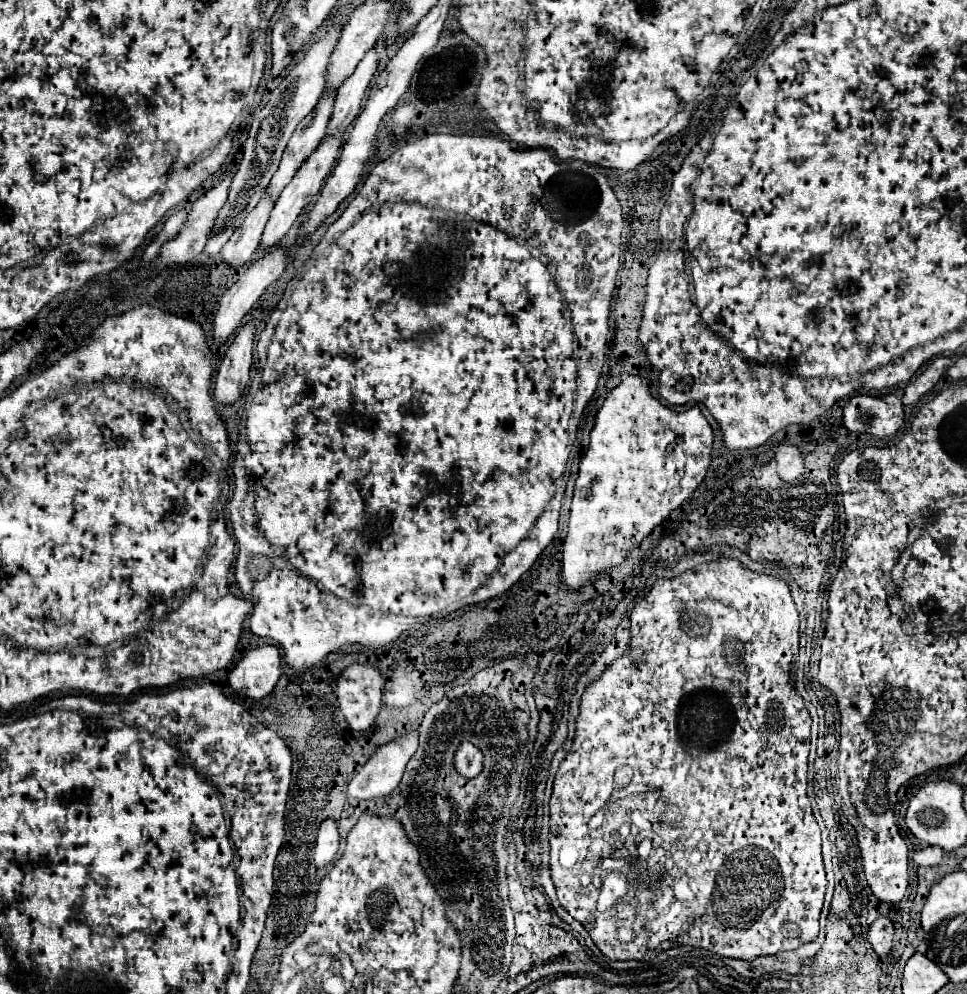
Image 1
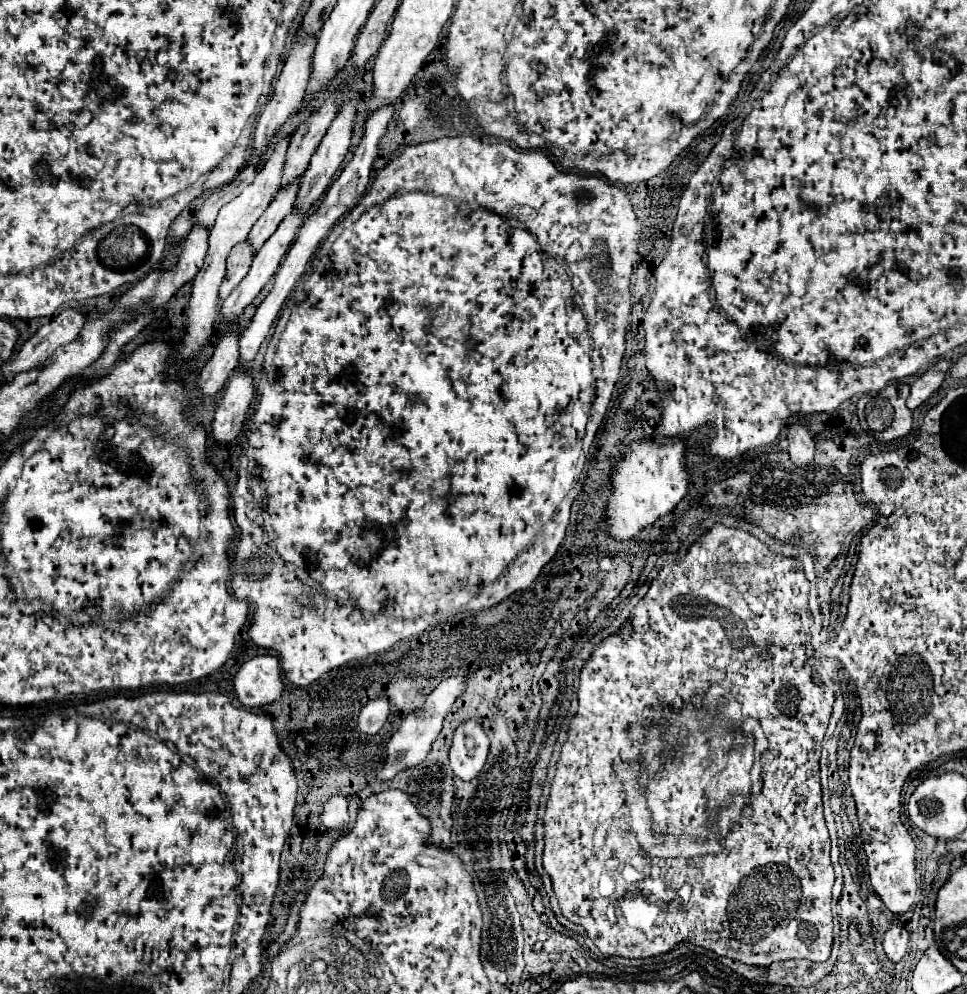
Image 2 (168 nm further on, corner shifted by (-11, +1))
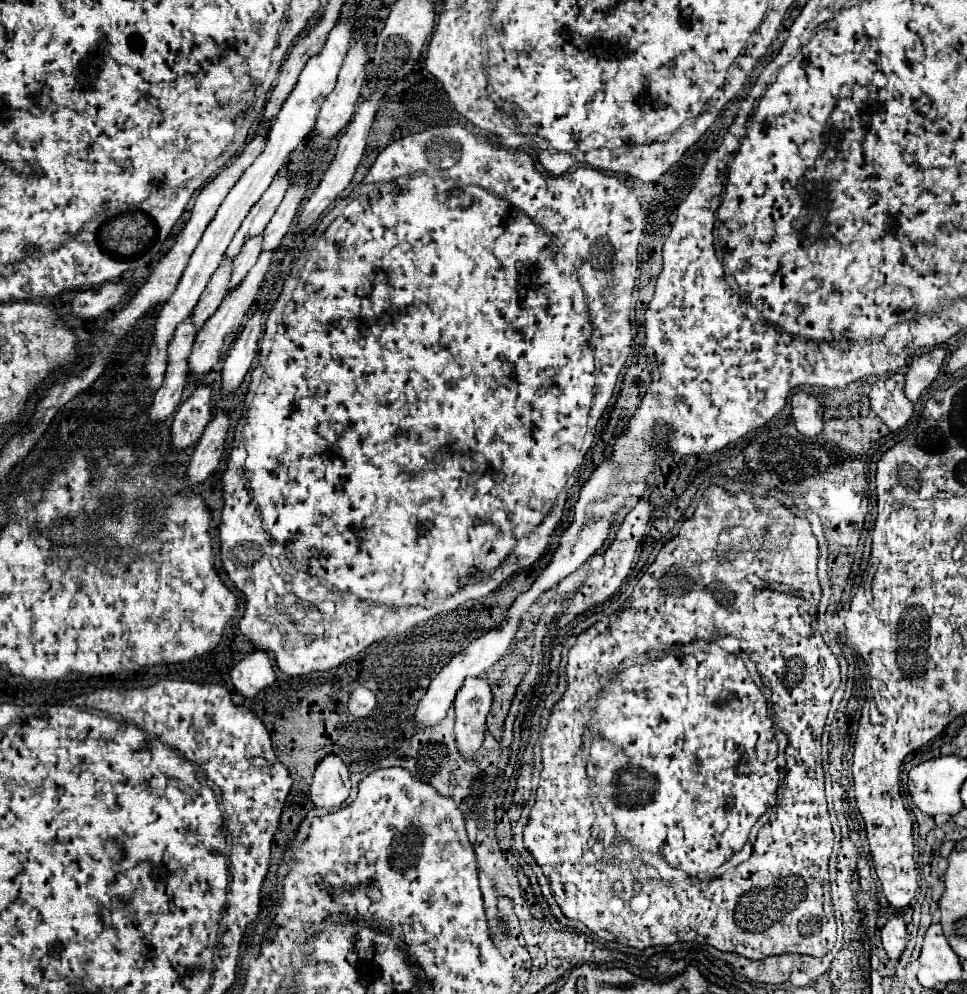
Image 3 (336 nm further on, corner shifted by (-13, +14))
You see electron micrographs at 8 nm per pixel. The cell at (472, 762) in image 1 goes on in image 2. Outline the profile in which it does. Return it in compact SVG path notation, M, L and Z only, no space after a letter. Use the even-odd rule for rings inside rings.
M465 722L455 730L449 752L451 768L461 780L473 780L485 766L489 752L489 738L477 722Z

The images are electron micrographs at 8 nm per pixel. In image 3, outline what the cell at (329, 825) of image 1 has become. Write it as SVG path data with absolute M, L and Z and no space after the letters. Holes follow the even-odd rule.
M327 755L313 775L309 797L315 807L333 809L339 807L349 797L349 769L337 755Z

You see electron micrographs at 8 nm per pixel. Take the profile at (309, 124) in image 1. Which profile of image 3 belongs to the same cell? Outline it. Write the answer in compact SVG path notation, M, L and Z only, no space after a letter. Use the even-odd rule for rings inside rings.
M259 235L259 237L255 237L255 239L247 241L247 243L243 245L241 253L235 257L235 261L233 261L233 271L231 271L231 281L229 281L229 287L227 287L227 295L233 293L233 291L241 285L241 281L247 277L247 273L251 271L251 267L257 263L257 257L259 257L259 253L261 253L261 249L259 249L261 239L263 239L263 237Z

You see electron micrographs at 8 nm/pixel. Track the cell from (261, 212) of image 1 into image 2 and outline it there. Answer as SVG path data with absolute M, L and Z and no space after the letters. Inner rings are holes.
M247 240L233 246L233 250L227 256L227 274L225 274L225 280L219 288L219 298L221 300L227 298L231 294L231 290L247 276L249 266L253 262L253 256L255 256L253 246Z

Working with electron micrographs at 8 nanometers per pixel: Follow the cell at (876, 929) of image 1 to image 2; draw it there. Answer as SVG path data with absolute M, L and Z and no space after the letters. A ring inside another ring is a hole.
M891 926L883 938L883 950L891 962L899 962L905 956L909 932L901 926Z

